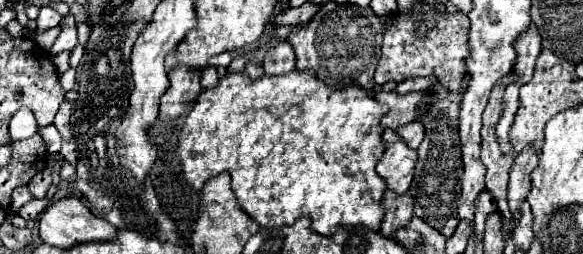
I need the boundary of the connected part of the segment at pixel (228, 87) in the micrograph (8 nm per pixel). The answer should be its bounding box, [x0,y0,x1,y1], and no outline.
[176,69,388,237]

